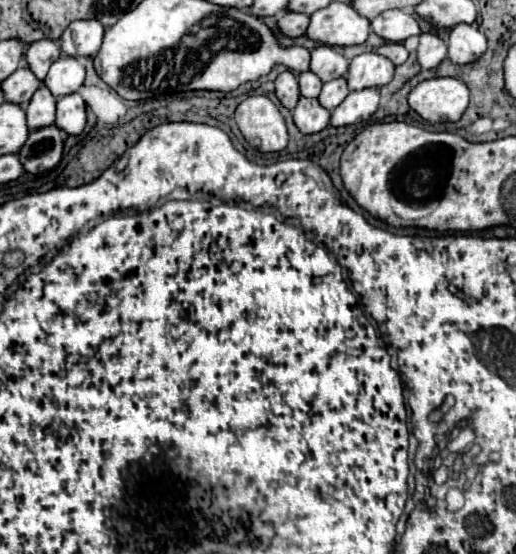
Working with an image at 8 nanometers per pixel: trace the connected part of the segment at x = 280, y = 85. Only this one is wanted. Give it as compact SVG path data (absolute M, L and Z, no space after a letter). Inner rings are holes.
M285 70L285 72L281 72L275 78L275 96L289 110L293 110L297 106L297 100L299 100L299 84L297 84L293 72Z

